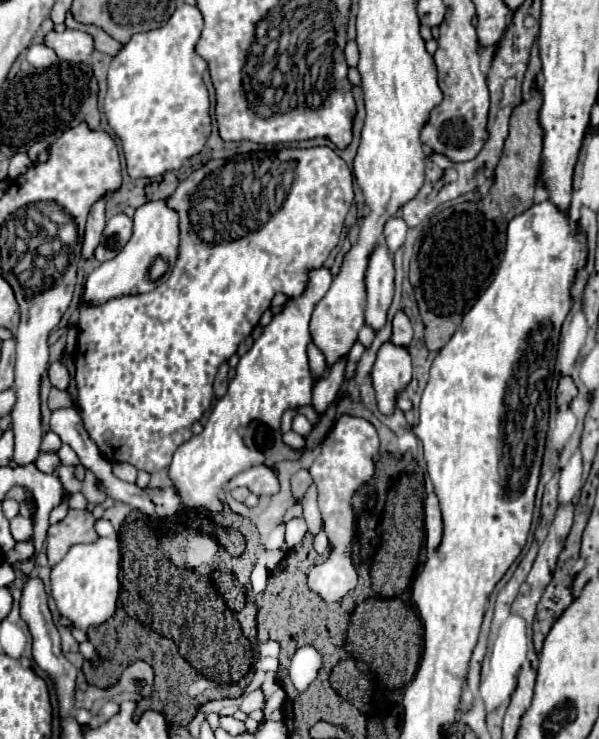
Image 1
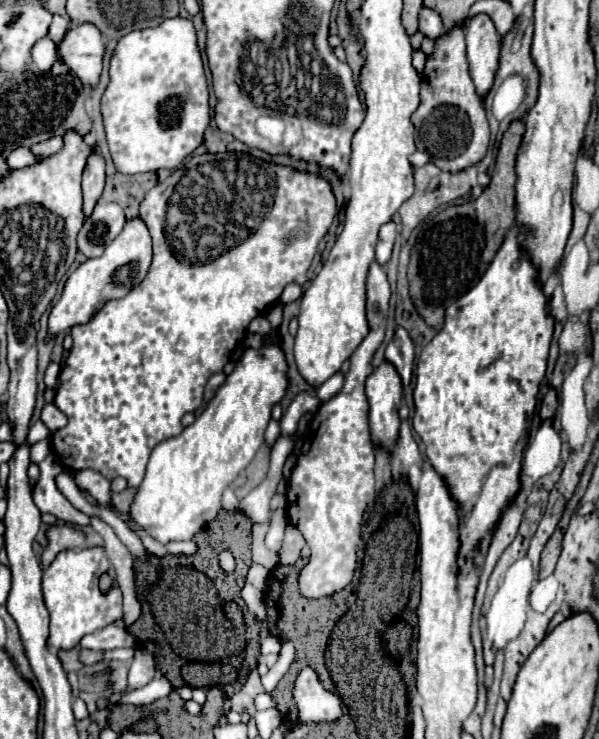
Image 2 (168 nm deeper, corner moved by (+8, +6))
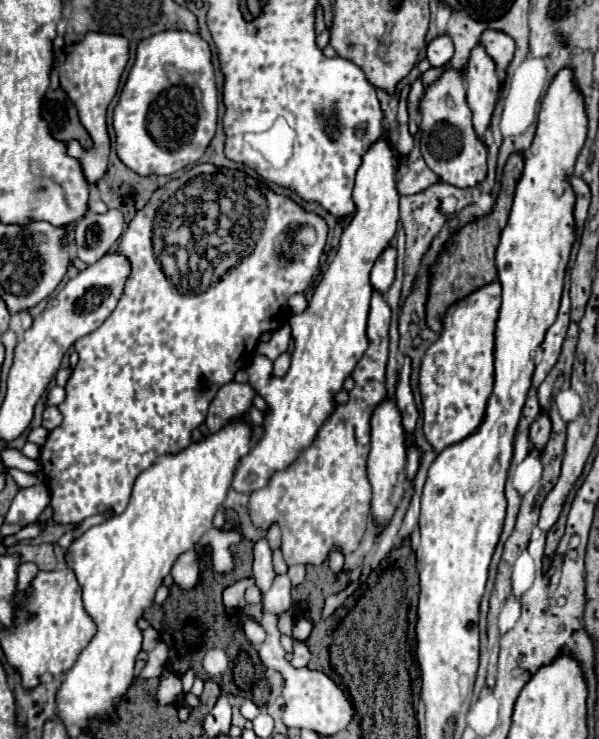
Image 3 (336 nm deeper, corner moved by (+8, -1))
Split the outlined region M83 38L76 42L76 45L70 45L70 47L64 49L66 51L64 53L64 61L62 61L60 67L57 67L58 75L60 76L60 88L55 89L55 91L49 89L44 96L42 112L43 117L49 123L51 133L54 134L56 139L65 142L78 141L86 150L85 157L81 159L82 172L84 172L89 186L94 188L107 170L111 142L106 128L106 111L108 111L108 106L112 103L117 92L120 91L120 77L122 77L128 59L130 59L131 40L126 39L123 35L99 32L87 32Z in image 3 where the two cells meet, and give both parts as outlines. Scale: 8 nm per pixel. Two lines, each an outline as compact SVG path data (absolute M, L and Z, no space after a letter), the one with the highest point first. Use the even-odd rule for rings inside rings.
M87 32L84 39L76 45L66 47L64 61L57 67L60 88L76 107L82 125L92 138L93 146L85 152L81 159L82 172L90 187L96 187L107 170L108 155L110 155L111 142L106 128L106 111L112 103L117 92L120 91L120 77L130 59L131 40L123 35Z
M49 89L44 96L42 112L56 139L78 141L86 151L93 146L92 138L82 125L76 107L73 107L63 89Z

